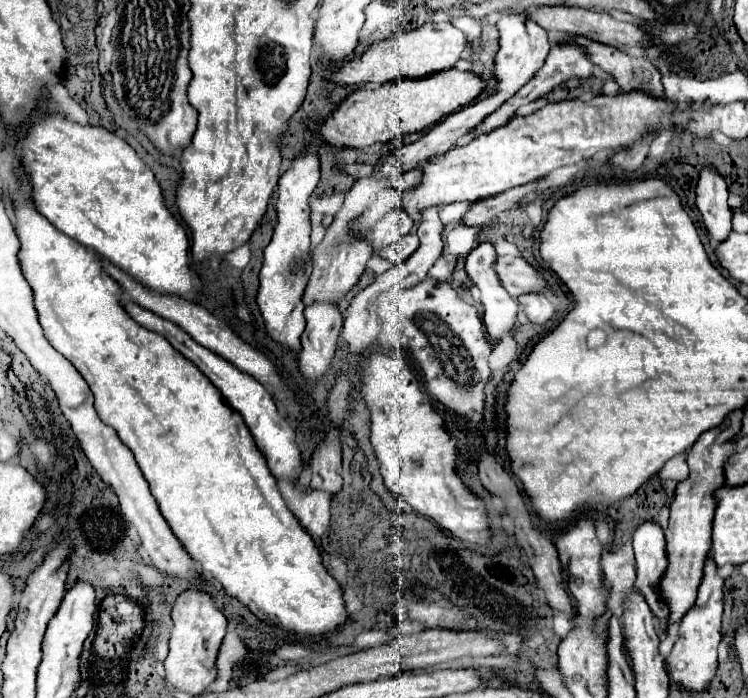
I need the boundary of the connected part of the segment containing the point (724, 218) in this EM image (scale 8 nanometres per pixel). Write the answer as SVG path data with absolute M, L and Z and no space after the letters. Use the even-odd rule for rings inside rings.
M712 166L702 168L696 186L696 206L702 212L702 220L708 234L718 242L724 242L732 232L732 210L726 204L726 200L728 186L724 178L718 176L718 172Z

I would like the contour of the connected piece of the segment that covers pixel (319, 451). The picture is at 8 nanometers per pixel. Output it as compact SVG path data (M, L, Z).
M322 440L316 446L312 460L310 460L310 470L312 470L310 488L324 490L330 496L340 492L342 478L336 472L340 468L340 454L342 454L342 450L340 450L338 442Z

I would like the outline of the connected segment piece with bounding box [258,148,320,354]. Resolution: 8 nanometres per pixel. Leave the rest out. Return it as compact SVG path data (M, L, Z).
M304 148L290 164L290 168L280 176L278 188L280 198L276 202L278 224L274 228L272 242L264 250L264 266L260 272L258 304L266 322L266 332L280 346L288 348L292 354L300 352L300 336L306 330L304 316L304 290L306 290L306 264L310 262L310 196L320 180L320 156L316 150Z

